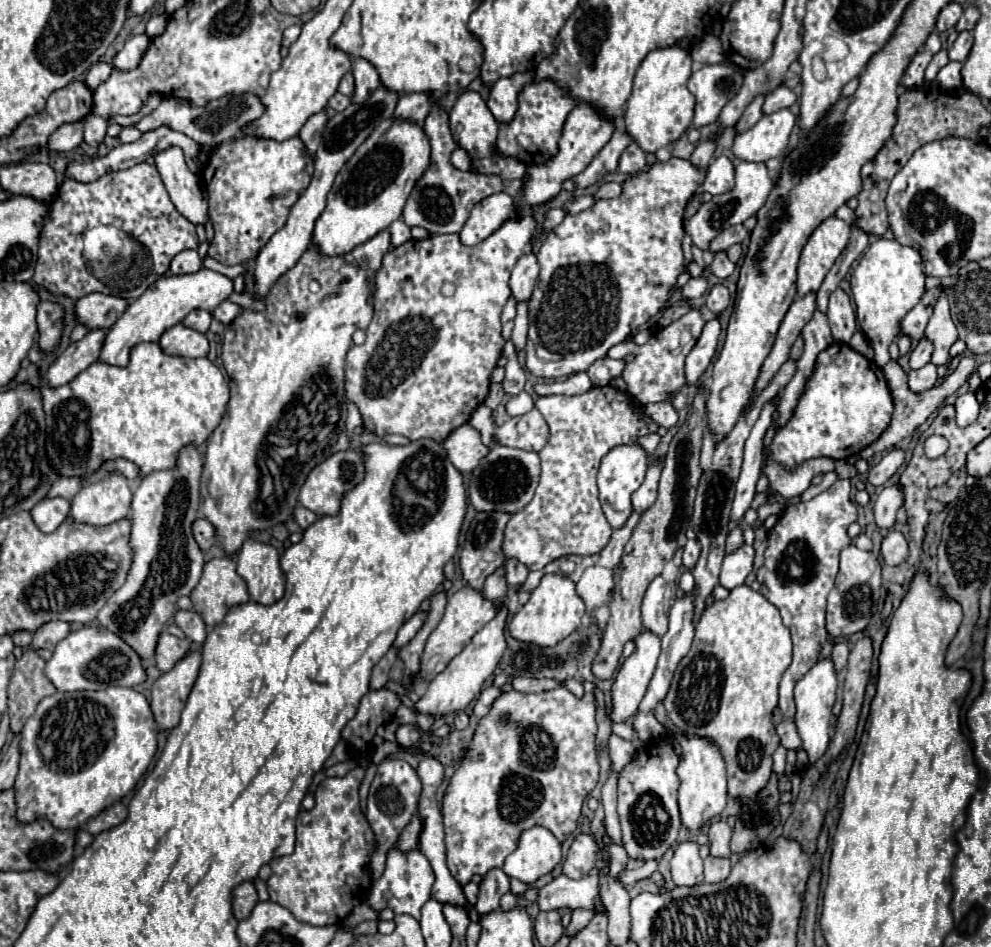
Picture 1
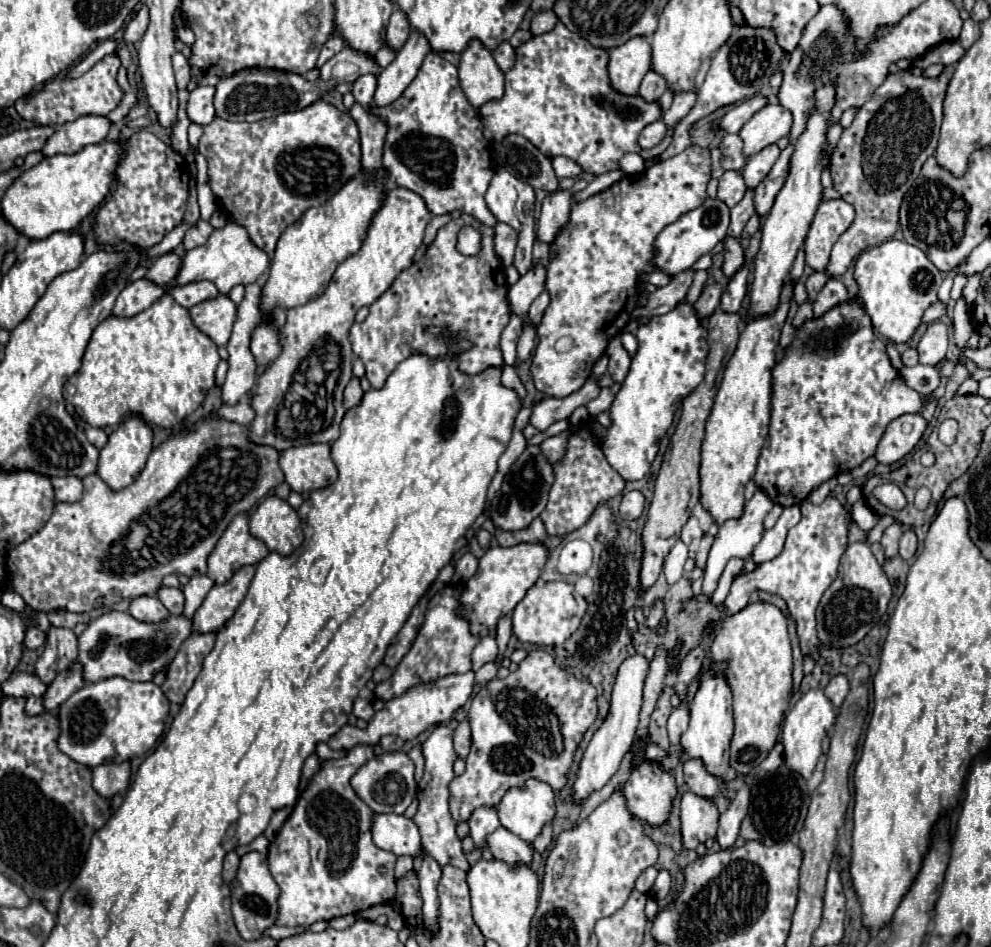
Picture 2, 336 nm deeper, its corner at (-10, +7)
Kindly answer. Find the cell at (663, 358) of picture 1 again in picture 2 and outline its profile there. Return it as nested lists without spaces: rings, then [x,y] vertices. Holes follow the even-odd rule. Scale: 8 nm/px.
[[[713,282],[713,284],[707,284],[699,296],[699,300],[695,302],[695,312],[697,312],[697,318],[703,322],[707,316],[711,316],[717,306],[719,306],[719,298],[721,298],[721,292],[723,292],[723,286],[719,282]]]

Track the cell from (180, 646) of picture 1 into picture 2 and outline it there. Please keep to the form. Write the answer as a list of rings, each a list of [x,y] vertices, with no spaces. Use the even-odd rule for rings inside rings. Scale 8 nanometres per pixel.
[[[155,596],[135,598],[129,606],[129,614],[135,616],[137,620],[141,620],[141,622],[147,622],[147,624],[169,620],[169,610]]]

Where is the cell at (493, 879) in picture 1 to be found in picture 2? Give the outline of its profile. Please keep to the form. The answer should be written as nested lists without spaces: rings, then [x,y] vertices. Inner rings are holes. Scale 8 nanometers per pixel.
[[[487,808],[475,810],[475,814],[471,814],[471,818],[469,818],[471,838],[475,842],[475,848],[485,850],[487,848],[487,836],[493,834],[499,826],[501,824],[497,818],[497,810],[487,810]]]

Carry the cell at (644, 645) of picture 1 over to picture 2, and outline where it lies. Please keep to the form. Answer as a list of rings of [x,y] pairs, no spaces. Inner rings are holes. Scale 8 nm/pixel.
[[[633,654],[619,666],[619,672],[617,672],[617,678],[613,684],[609,714],[607,714],[605,722],[601,724],[601,728],[593,734],[593,738],[583,754],[581,766],[579,766],[579,776],[573,786],[577,800],[587,798],[593,790],[601,790],[611,780],[611,776],[619,770],[623,756],[629,752],[629,748],[635,740],[639,712],[643,706],[643,686],[645,686],[647,674],[649,674],[649,660],[643,654]]]

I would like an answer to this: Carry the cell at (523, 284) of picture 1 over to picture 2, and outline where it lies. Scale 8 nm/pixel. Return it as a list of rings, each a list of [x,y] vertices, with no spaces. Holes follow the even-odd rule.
[[[557,190],[555,194],[547,194],[541,206],[541,216],[537,222],[537,240],[543,244],[551,244],[563,224],[567,222],[567,214],[571,208],[571,192]]]

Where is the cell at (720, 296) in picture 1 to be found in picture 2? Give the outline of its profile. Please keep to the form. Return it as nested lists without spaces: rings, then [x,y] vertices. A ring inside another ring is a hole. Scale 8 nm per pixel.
[[[725,238],[725,260],[723,260],[723,266],[721,266],[721,270],[723,270],[723,274],[727,276],[727,278],[731,278],[737,270],[741,270],[741,266],[745,264],[745,250],[741,248],[741,244],[739,244],[739,240],[735,240],[735,238]]]

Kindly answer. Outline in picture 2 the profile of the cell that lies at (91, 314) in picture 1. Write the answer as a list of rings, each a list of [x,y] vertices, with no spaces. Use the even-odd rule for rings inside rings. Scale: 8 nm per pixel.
[[[173,252],[163,254],[147,268],[145,280],[153,282],[157,286],[165,286],[165,284],[169,284],[175,278],[179,266],[181,266],[181,258],[177,254],[173,254]]]

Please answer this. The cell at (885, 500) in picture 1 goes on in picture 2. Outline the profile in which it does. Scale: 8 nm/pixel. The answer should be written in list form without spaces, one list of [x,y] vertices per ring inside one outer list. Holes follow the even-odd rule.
[[[891,524],[885,532],[883,532],[883,538],[881,538],[881,546],[885,548],[885,554],[887,556],[897,556],[897,544],[899,544],[899,538],[901,538],[903,530],[901,530],[901,524]]]

